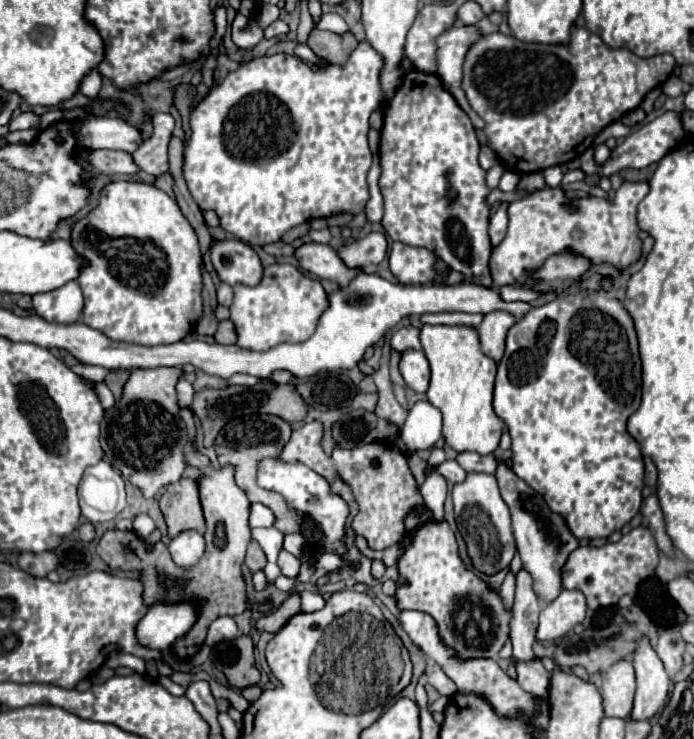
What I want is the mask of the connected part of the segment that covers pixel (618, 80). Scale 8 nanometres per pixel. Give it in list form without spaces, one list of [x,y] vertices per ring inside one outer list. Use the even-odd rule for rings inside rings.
[[[572,28],[570,44],[528,44],[500,32],[482,36],[466,54],[462,88],[486,122],[486,136],[500,162],[514,172],[538,172],[574,160],[622,114],[638,108],[646,92],[674,72],[672,54],[640,58],[626,48],[608,48],[586,28]]]

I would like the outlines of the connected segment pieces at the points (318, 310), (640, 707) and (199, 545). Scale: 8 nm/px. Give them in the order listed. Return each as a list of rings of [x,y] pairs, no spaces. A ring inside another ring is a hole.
[[[272,264],[264,268],[264,278],[258,286],[234,286],[230,320],[236,326],[240,348],[264,352],[280,342],[304,342],[306,338],[310,338],[326,306],[326,292],[316,278],[306,276],[290,264]]]
[[[642,638],[634,652],[634,668],[636,668],[636,698],[630,720],[652,720],[660,714],[668,702],[670,694],[670,676],[664,670],[662,660],[650,648],[648,640]]]
[[[192,530],[180,532],[176,540],[170,540],[168,548],[178,566],[192,566],[204,554],[204,536]]]

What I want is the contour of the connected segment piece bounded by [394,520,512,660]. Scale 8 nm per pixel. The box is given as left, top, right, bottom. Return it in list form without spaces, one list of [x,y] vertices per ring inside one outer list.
[[[428,520],[412,534],[410,544],[402,550],[400,558],[396,560],[398,566],[398,588],[394,594],[396,608],[398,610],[420,610],[430,614],[436,620],[436,626],[440,628],[440,640],[448,644],[460,656],[460,660],[474,660],[474,658],[496,658],[498,652],[504,648],[508,636],[510,636],[510,620],[512,610],[504,606],[504,600],[498,590],[490,588],[486,580],[482,580],[474,570],[466,568],[458,554],[458,542],[456,536],[446,520]]]

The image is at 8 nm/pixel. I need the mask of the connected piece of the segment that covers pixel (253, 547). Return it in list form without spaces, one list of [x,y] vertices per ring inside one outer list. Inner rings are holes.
[[[252,540],[252,542],[248,544],[244,562],[245,564],[248,564],[248,568],[250,568],[252,572],[264,568],[264,564],[266,564],[266,556],[264,556],[262,548],[256,544],[256,540]]]

